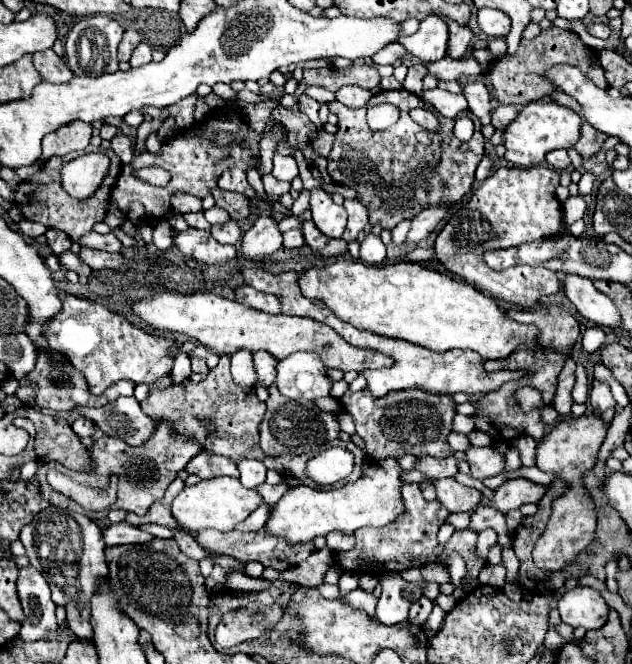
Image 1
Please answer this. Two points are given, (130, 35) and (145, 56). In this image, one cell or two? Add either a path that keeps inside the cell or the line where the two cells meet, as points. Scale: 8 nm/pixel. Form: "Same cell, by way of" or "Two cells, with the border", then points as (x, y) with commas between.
Two cells, with the border (129, 61), (131, 54), (135, 51), (135, 48), (137, 48), (137, 46), (140, 43), (142, 43)

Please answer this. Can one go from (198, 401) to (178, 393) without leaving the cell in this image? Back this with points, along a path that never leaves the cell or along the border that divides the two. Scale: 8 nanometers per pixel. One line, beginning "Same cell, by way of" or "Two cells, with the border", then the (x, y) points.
Same cell, by way of (197, 409), (189, 411)

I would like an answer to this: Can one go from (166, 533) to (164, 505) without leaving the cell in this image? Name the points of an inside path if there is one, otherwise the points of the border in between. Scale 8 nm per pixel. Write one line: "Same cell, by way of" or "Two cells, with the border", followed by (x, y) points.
Two cells, with the border (139, 527), (146, 524), (157, 524), (159, 526), (165, 526), (172, 530)

